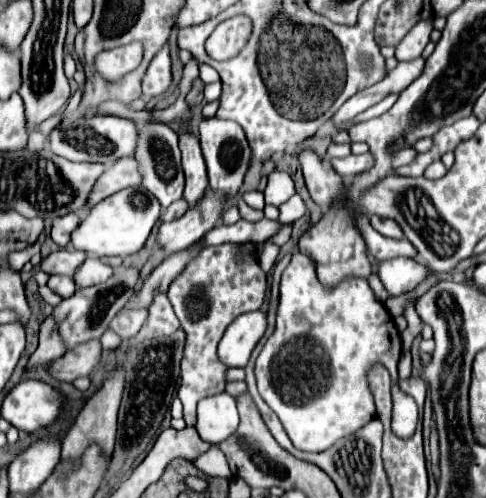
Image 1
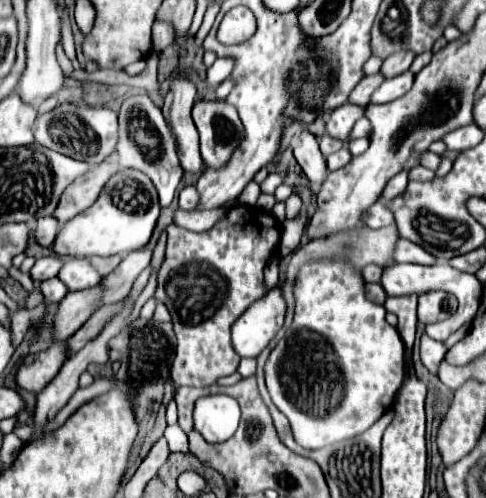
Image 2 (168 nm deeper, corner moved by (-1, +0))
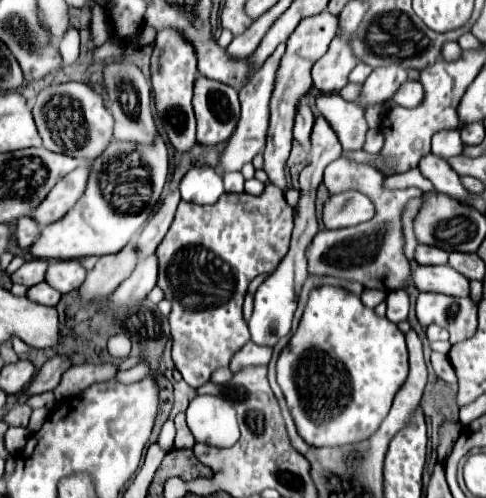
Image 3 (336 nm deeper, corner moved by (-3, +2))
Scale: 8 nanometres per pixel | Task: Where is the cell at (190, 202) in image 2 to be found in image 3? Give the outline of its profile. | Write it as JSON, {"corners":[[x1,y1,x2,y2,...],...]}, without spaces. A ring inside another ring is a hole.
{"corners":[[195,167,181,181,181,199,197,205,213,205,225,193,223,179,213,167]]}

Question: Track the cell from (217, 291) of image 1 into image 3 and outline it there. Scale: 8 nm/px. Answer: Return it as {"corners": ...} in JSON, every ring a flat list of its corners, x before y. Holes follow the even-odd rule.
{"corners":[[267,185,265,191,255,197,249,193,225,193,215,205,195,205,181,201,175,219,157,247,159,261,159,281,165,299,171,301,173,309,169,315,171,337,173,337,173,363,191,387,201,387,209,381,211,373,229,367,231,357,249,341,249,329,243,319,243,297,249,283,261,275,269,273,279,265,283,253,289,249,293,229,293,211,285,201,279,187]]}

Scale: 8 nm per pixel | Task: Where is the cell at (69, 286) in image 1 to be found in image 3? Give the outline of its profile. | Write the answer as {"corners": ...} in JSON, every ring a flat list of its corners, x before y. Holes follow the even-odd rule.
{"corners":[[43,281,39,285,33,285,27,291,27,297,31,297,33,301,37,301,41,305,57,305,61,299,61,293,57,289,53,289,51,285,47,285,47,281]]}

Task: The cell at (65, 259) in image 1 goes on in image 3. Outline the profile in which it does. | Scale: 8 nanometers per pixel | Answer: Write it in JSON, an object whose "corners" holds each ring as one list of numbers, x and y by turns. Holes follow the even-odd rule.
{"corners":[[31,259,21,269,17,269,11,275,11,279,13,279,13,283,23,283,27,287,33,287,45,279,45,271,47,271,45,259]]}

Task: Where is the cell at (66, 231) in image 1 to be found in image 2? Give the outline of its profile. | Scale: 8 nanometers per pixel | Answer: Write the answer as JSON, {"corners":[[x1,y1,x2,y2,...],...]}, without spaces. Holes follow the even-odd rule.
{"corners":[[49,215,49,217,41,217,41,219,37,219,35,241,37,241,41,247,51,247,57,231,59,231,57,219,53,219,51,215]]}

